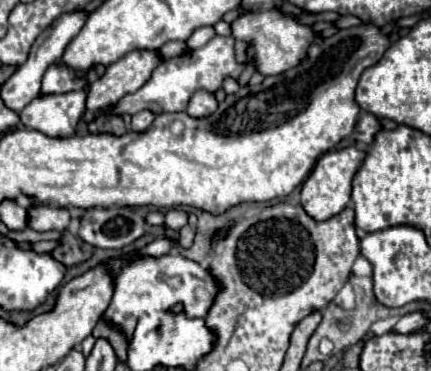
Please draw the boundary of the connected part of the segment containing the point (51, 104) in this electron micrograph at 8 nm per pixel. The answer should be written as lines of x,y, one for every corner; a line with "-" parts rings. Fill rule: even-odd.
72,91
70,95
46,95
46,99
34,99
32,103
28,103
20,113
20,119
28,129
42,131
48,137
72,137
82,117
84,103
86,91

